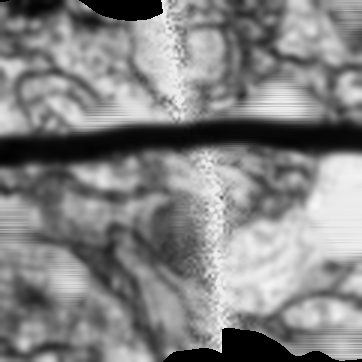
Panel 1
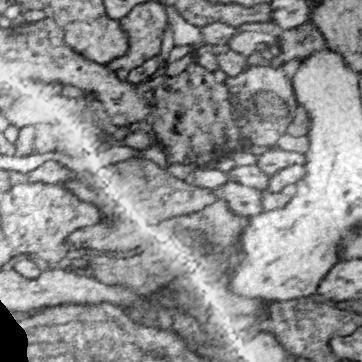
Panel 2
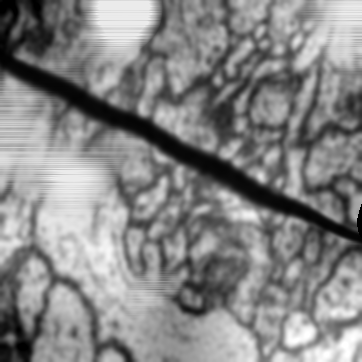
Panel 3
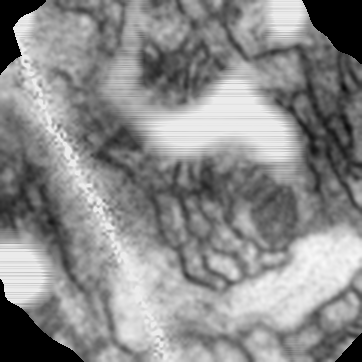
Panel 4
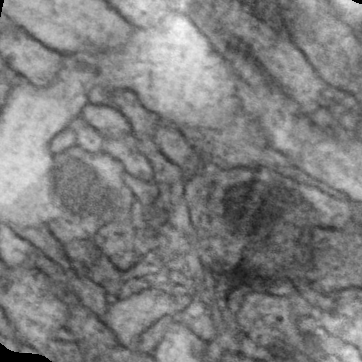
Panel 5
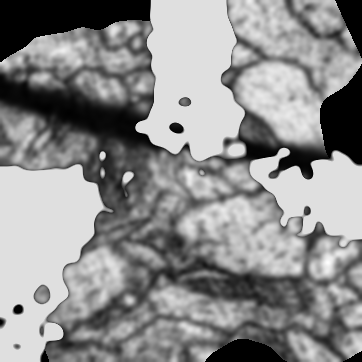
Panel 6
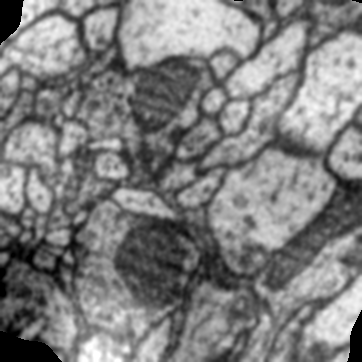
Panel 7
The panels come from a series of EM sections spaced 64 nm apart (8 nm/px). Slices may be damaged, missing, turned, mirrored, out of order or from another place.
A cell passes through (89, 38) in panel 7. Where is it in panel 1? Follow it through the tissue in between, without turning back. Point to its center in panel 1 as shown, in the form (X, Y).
(361, 85)

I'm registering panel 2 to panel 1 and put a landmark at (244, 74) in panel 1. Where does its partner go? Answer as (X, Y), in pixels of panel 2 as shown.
(189, 30)

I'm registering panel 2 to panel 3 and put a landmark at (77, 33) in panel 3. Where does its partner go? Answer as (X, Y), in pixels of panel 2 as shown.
(67, 333)

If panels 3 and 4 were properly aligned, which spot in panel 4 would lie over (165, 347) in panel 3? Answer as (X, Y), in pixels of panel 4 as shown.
(293, 309)

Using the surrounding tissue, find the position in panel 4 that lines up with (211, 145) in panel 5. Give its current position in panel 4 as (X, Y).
(134, 195)

